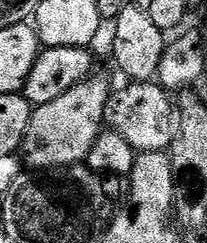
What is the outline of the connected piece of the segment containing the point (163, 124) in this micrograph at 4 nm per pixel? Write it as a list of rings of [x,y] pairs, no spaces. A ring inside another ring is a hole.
[[[141,81],[128,83],[125,89],[111,94],[106,114],[111,132],[122,135],[126,143],[136,150],[137,154],[162,153],[173,148],[177,139],[178,121],[174,116],[174,101],[169,90],[159,83]],[[173,109],[173,111],[172,111]]]

